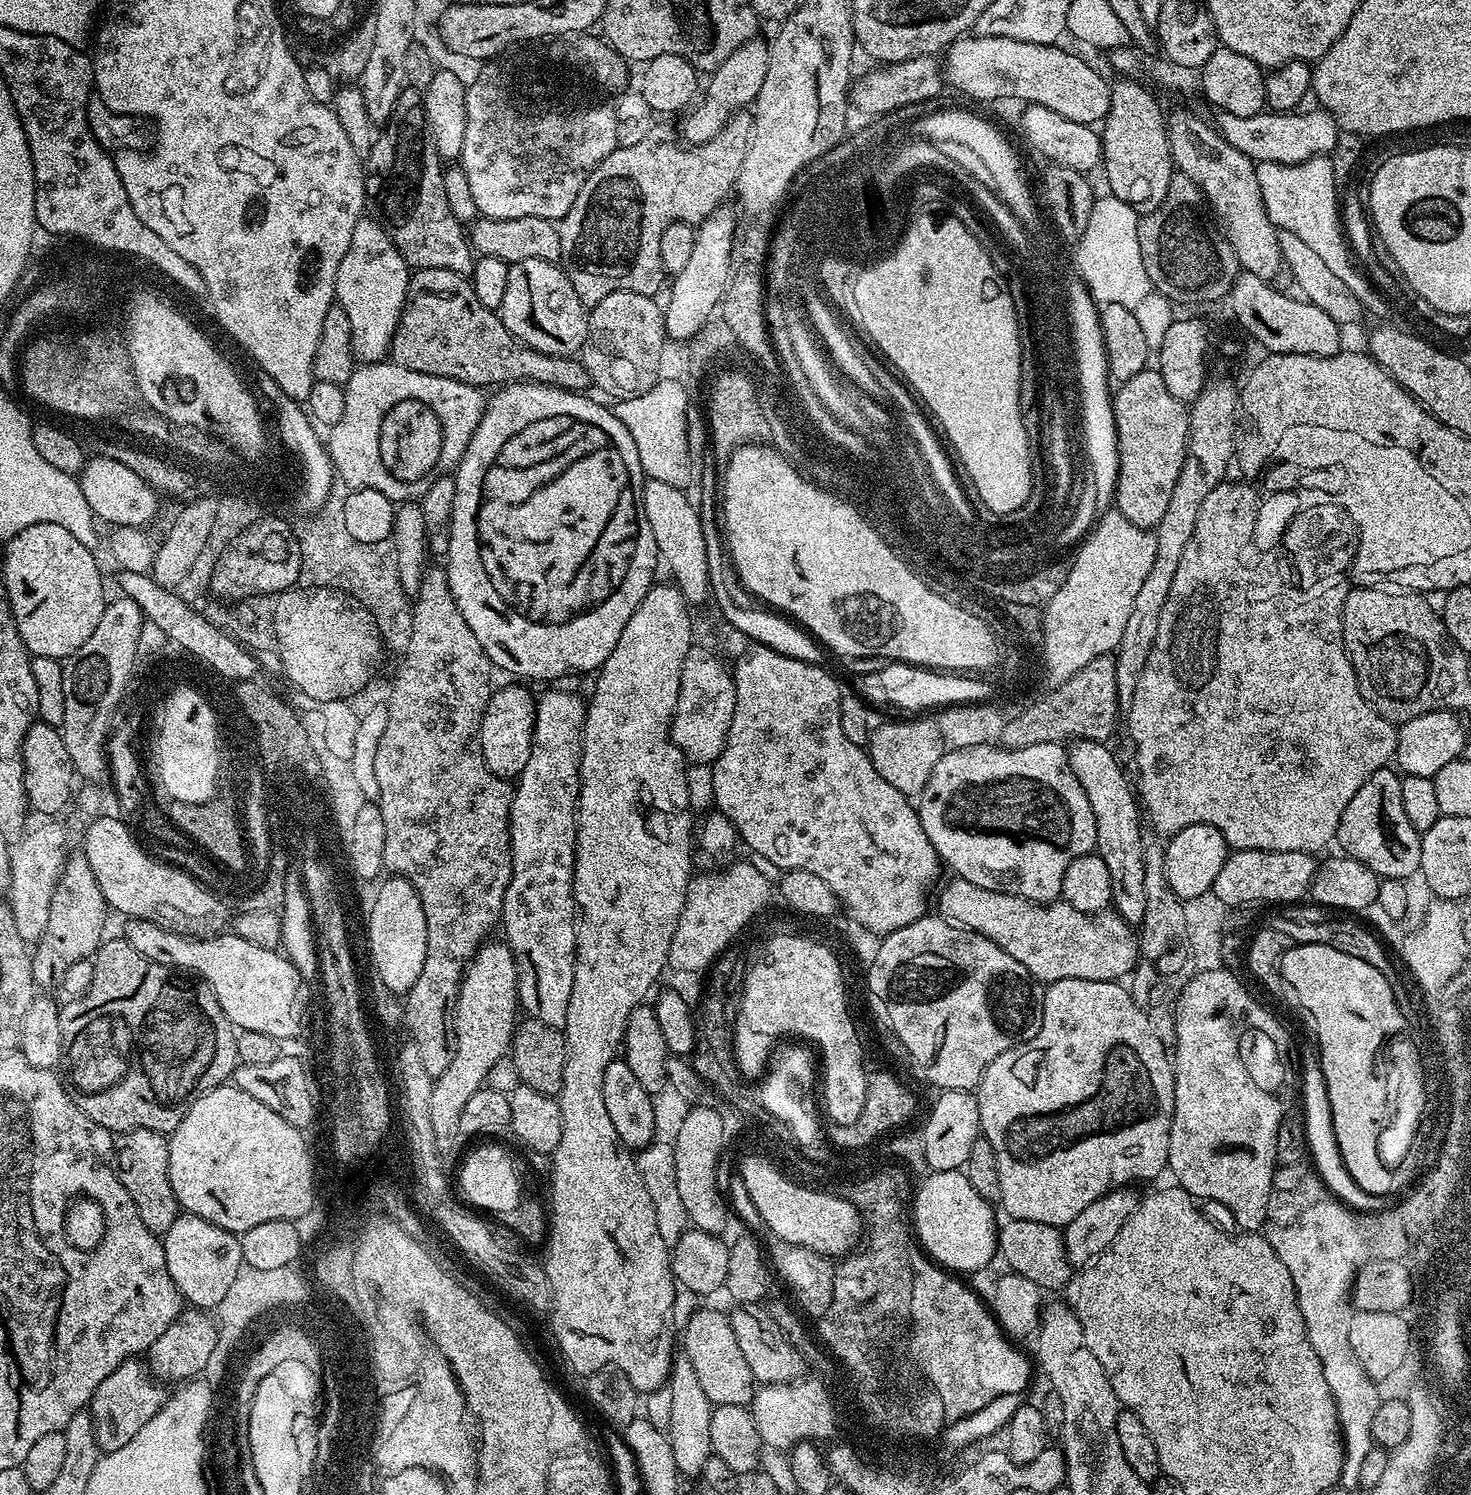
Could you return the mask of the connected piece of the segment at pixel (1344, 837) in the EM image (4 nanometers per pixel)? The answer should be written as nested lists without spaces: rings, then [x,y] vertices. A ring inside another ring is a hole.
[[[1391,767],[1370,774],[1362,790],[1350,798],[1350,806],[1342,810],[1342,822],[1336,831],[1336,840],[1347,855],[1374,870],[1377,876],[1404,881],[1408,875],[1420,870],[1422,850],[1421,833],[1410,826],[1410,818],[1406,818],[1406,809],[1402,807],[1400,782],[1401,777]]]

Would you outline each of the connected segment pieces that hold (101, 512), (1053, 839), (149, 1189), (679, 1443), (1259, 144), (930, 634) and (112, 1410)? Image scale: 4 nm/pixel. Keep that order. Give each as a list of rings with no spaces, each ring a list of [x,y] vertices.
[[[93,455],[85,459],[83,470],[78,473],[80,489],[97,521],[115,527],[136,527],[143,529],[156,516],[157,489],[152,487],[138,473],[124,466],[114,458]]]
[[[981,742],[972,744],[968,748],[953,748],[945,751],[938,762],[938,766],[934,766],[934,770],[930,774],[930,782],[926,782],[926,786],[918,797],[918,811],[922,830],[926,830],[926,838],[930,838],[930,842],[941,861],[947,867],[949,864],[956,871],[953,873],[959,879],[974,882],[974,886],[982,886],[986,890],[1009,892],[1027,900],[1036,900],[1039,904],[1059,901],[1061,899],[1062,878],[1066,878],[1066,869],[1070,867],[1070,862],[1074,862],[1074,858],[1093,855],[1096,847],[1096,823],[1094,822],[1094,810],[1090,810],[1090,798],[1086,798],[1086,790],[1082,790],[1078,778],[1074,778],[1074,770],[1070,766],[1063,743],[1022,746],[1021,748],[1005,748],[993,744]]]
[[[136,1128],[132,1132],[117,1135],[114,1140],[114,1167],[122,1186],[126,1186],[130,1198],[134,1198],[134,1206],[138,1206],[142,1222],[146,1222],[146,1230],[157,1234],[170,1230],[182,1209],[170,1186],[165,1133]]]
[[[683,1354],[673,1359],[672,1371],[666,1386],[670,1390],[670,1422],[666,1431],[670,1450],[674,1450],[679,1475],[684,1478],[686,1476],[699,1477],[708,1456],[712,1455],[710,1418],[714,1405],[702,1391],[702,1385],[698,1382],[698,1374],[694,1374],[694,1366],[690,1366],[690,1358],[686,1358]]]
[[[1321,108],[1314,110],[1314,112],[1304,114],[1300,114],[1301,112],[1276,113],[1265,110],[1248,118],[1217,111],[1214,126],[1235,149],[1246,154],[1254,162],[1297,164],[1314,156],[1331,153],[1340,133],[1338,123],[1331,115]]]
[[[745,442],[727,459],[722,468],[722,528],[726,533],[726,547],[732,557],[732,564],[736,569],[741,584],[757,601],[765,600],[765,605],[787,614],[796,624],[807,630],[824,646],[829,653],[837,652],[840,656],[885,656],[888,662],[903,661],[905,664],[921,665],[927,669],[955,670],[964,668],[967,664],[989,663],[992,659],[992,640],[981,623],[966,615],[966,610],[952,608],[952,604],[944,604],[937,596],[932,596],[930,587],[919,575],[908,576],[904,568],[892,560],[892,552],[872,536],[872,531],[864,528],[864,520],[847,508],[845,504],[836,504],[836,500],[829,496],[820,496],[808,484],[800,484],[796,476],[792,476],[795,465],[780,455],[774,447],[764,442]]]
[[[133,1358],[122,1362],[114,1374],[102,1378],[102,1386],[94,1390],[90,1401],[92,1425],[96,1431],[96,1444],[110,1453],[126,1446],[132,1434],[148,1420],[152,1412],[157,1411],[166,1399],[165,1385],[157,1382],[152,1373],[139,1359]]]

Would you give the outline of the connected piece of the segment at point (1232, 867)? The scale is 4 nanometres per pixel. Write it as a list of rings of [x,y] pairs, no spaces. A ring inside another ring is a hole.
[[[1298,850],[1229,851],[1218,878],[1214,878],[1212,893],[1232,909],[1243,909],[1246,904],[1292,904],[1309,895],[1318,871],[1318,860],[1313,853]]]

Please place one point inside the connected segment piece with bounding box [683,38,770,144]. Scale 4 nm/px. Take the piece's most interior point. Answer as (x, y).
(733, 87)

